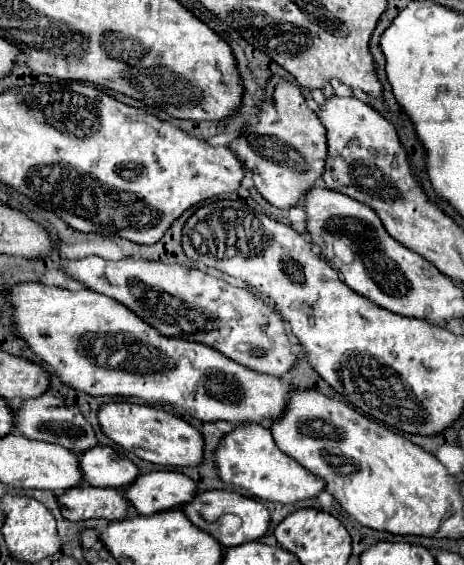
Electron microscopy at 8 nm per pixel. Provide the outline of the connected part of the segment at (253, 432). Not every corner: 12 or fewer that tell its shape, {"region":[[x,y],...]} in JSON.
{"region":[[236,425],[214,451],[218,477],[264,501],[314,497],[324,481]]}

